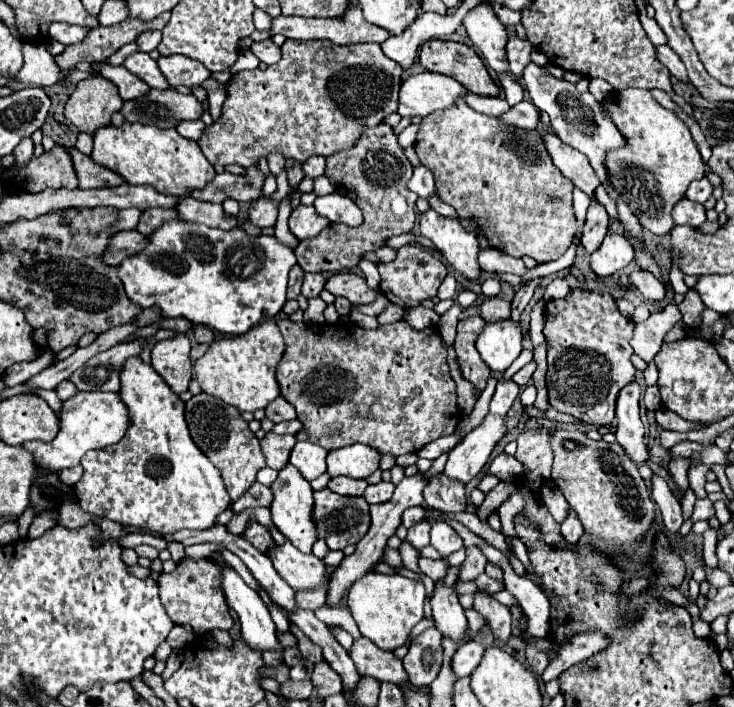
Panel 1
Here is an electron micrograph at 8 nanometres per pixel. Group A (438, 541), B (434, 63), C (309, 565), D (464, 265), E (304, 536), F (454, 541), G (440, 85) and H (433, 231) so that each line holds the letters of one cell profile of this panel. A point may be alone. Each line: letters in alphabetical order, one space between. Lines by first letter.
A F
B
C
D H
E
G

